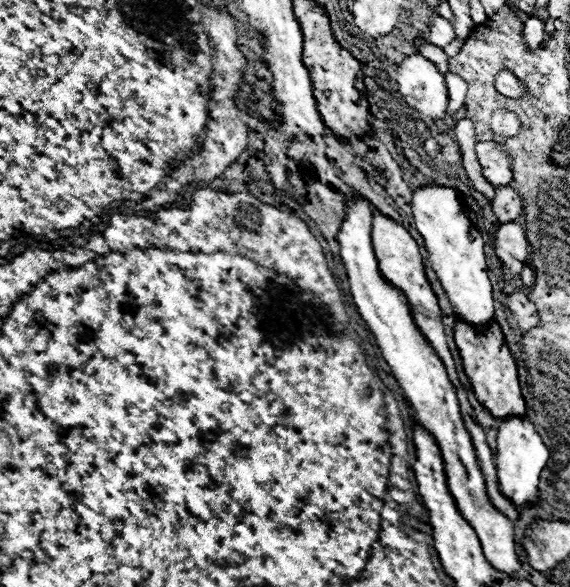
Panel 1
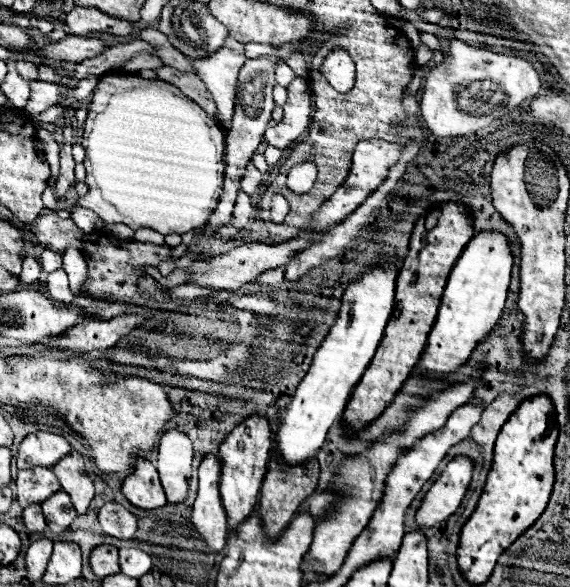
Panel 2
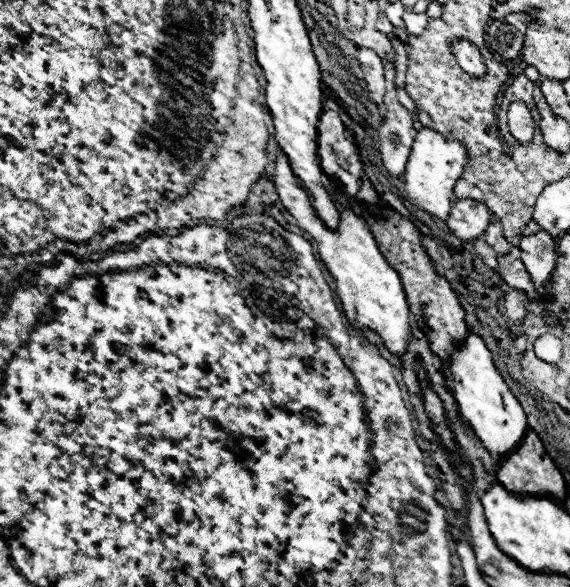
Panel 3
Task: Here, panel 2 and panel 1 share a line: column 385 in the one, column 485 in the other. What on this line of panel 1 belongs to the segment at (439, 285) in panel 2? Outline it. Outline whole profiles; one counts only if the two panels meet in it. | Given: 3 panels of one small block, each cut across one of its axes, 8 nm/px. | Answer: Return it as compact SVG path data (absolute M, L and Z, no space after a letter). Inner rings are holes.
M456 320L454 338L456 338L456 346L460 350L464 372L472 382L476 400L496 420L506 420L506 418L514 418L514 416L524 418L526 416L526 404L524 404L524 398L520 394L518 368L516 368L516 362L514 362L508 346L506 346L506 340L504 340L498 324L494 322L488 330L478 332L476 328L462 324L462 320Z

